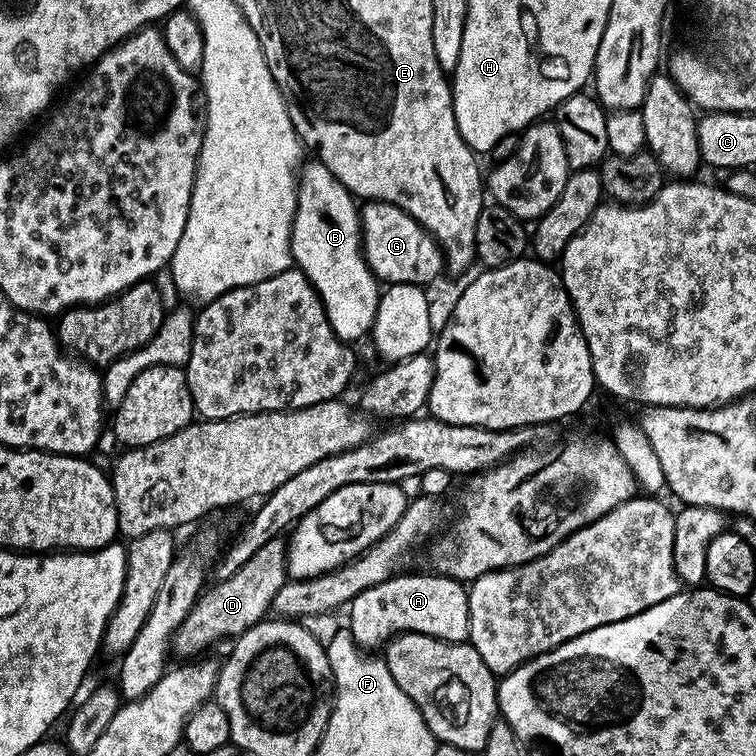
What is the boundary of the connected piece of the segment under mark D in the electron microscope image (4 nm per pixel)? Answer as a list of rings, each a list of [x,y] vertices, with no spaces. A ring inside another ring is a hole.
[[[277,538],[266,542],[250,558],[250,562],[242,565],[238,574],[230,574],[230,578],[216,580],[213,588],[209,587],[200,593],[196,604],[186,614],[186,618],[172,636],[171,651],[180,658],[196,658],[203,648],[216,644],[219,640],[241,636],[247,628],[253,628],[269,615],[274,594],[282,590],[288,574],[288,545],[283,539]]]

